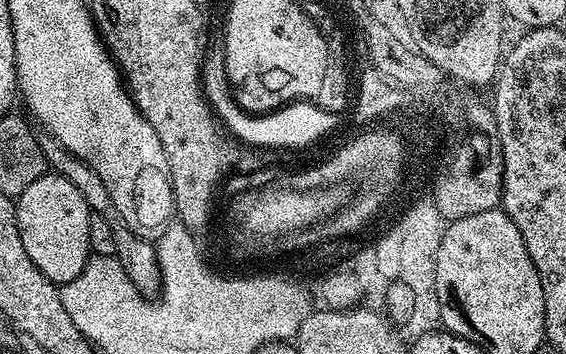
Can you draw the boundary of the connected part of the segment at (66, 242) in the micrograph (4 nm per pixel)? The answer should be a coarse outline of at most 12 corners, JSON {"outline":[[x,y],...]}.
{"outline":[[67,178],[16,197],[27,258],[60,286],[85,268],[90,207]]}

